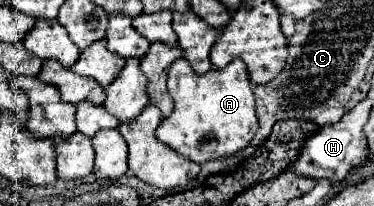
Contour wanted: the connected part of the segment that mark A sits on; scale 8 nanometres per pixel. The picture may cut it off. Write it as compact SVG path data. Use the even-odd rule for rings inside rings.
M180 57L168 71L168 91L174 99L174 109L168 119L162 119L156 137L198 165L244 149L258 131L252 83L242 59L232 61L224 69L196 75L190 63Z

